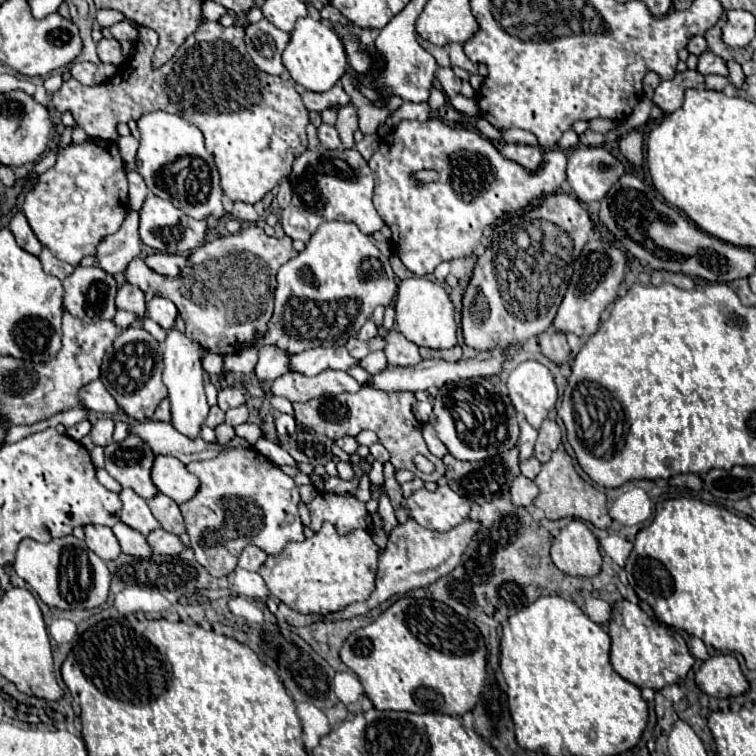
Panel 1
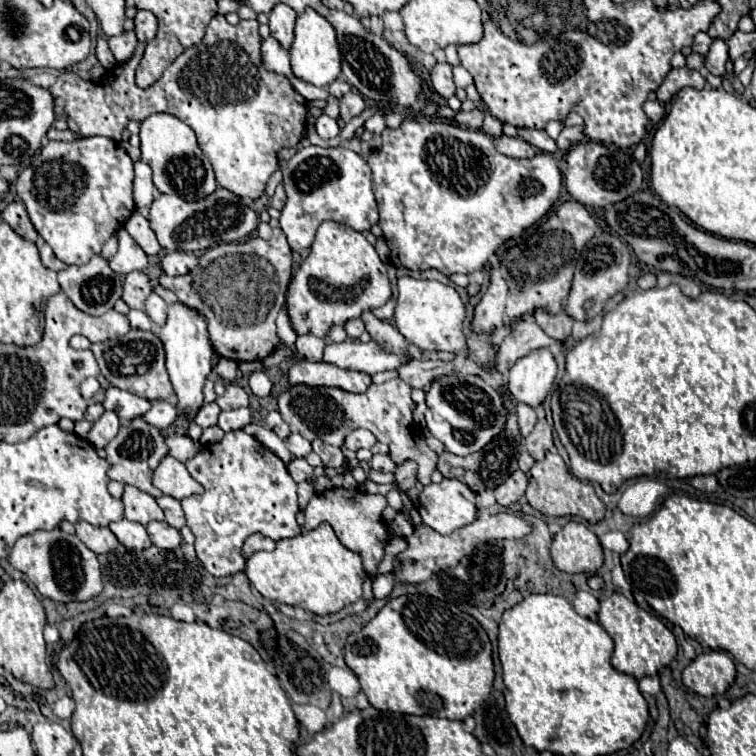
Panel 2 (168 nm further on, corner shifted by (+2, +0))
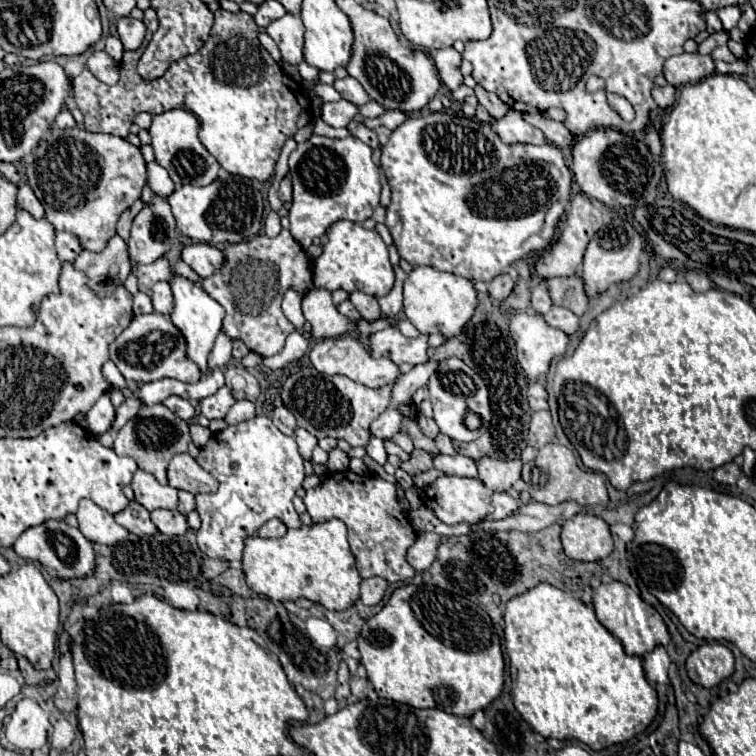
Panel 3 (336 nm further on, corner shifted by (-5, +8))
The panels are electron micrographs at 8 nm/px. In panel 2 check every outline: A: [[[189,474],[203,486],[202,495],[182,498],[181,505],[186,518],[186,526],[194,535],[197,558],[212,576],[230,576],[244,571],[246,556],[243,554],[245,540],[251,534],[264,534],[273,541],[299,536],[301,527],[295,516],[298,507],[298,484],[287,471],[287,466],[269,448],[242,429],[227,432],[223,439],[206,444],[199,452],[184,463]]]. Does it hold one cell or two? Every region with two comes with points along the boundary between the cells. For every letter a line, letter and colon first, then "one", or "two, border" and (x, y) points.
A: one

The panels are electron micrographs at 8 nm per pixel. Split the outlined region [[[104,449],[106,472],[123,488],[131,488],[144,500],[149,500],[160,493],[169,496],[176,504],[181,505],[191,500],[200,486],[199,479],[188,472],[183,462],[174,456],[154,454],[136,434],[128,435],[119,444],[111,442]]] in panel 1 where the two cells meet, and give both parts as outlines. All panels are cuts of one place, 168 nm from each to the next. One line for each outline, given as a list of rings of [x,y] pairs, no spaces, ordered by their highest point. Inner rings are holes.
[[[131,434],[119,444],[111,442],[104,449],[104,468],[123,488],[131,488],[144,500],[158,494],[150,477],[156,454],[141,438]]]
[[[156,455],[151,467],[150,477],[155,487],[157,487],[158,493],[169,496],[178,505],[191,500],[200,486],[199,479],[190,474],[185,468],[185,464],[174,458],[174,456]]]

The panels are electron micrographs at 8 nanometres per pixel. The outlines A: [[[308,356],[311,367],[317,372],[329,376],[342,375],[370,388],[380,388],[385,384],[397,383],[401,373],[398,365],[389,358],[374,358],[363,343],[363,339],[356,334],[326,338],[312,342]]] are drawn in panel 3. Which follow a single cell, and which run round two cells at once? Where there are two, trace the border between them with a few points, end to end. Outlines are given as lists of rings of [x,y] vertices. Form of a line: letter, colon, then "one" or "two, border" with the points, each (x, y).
A: one

